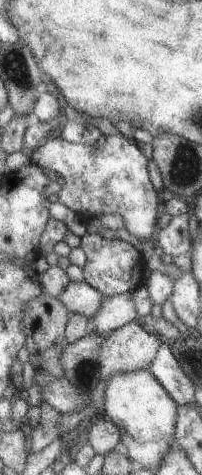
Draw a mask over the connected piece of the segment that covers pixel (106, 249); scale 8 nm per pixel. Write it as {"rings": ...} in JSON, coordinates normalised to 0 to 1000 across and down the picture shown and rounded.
{"rings":[[[490,491],[426,493],[406,499],[401,518],[431,528],[441,547],[421,558],[431,594],[540,627],[653,615],[718,600],[733,583],[728,545],[718,537],[653,509],[614,503],[525,503]]]}

